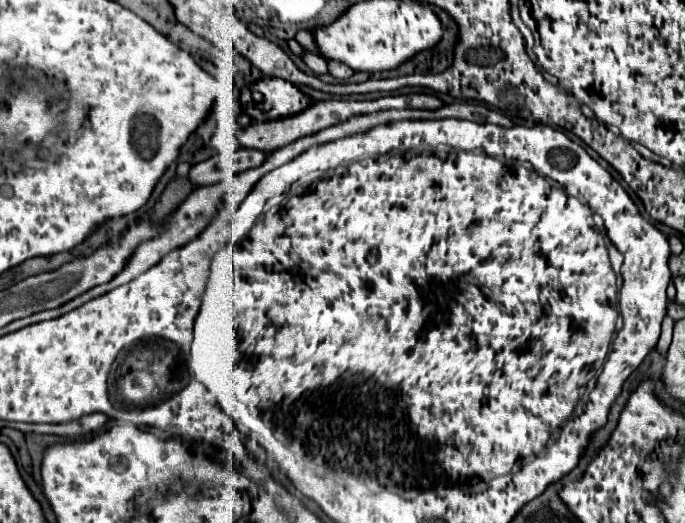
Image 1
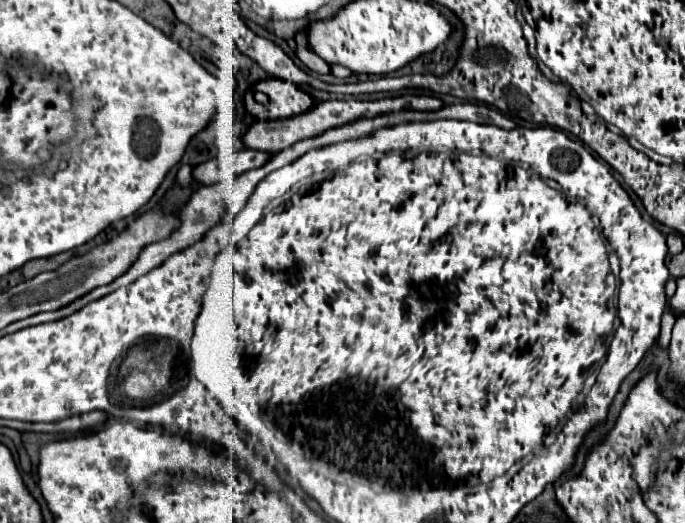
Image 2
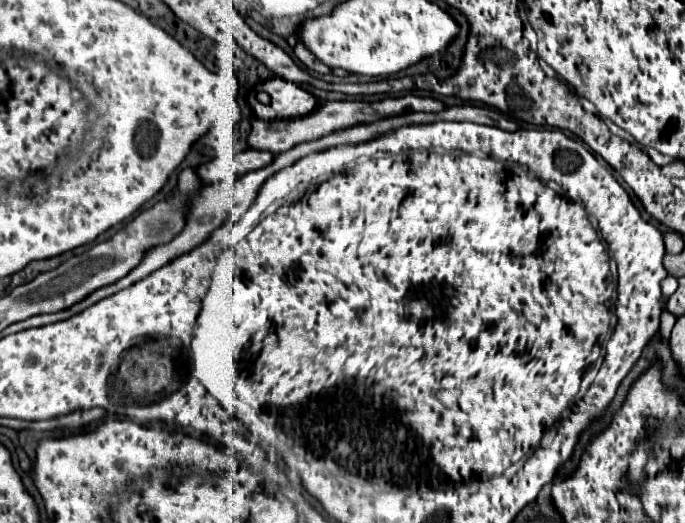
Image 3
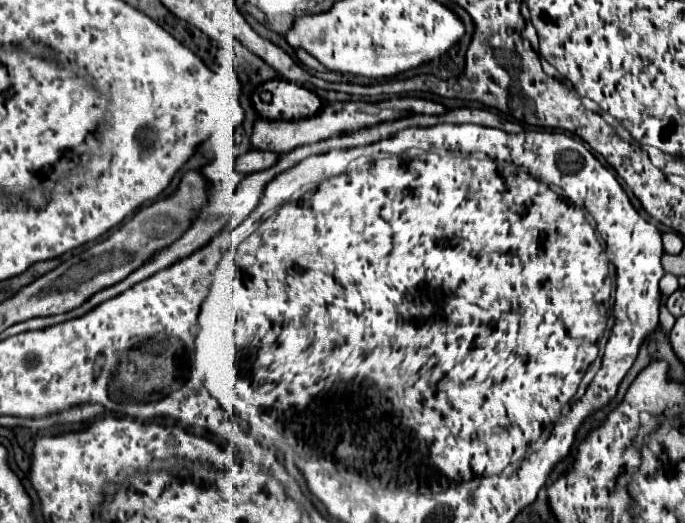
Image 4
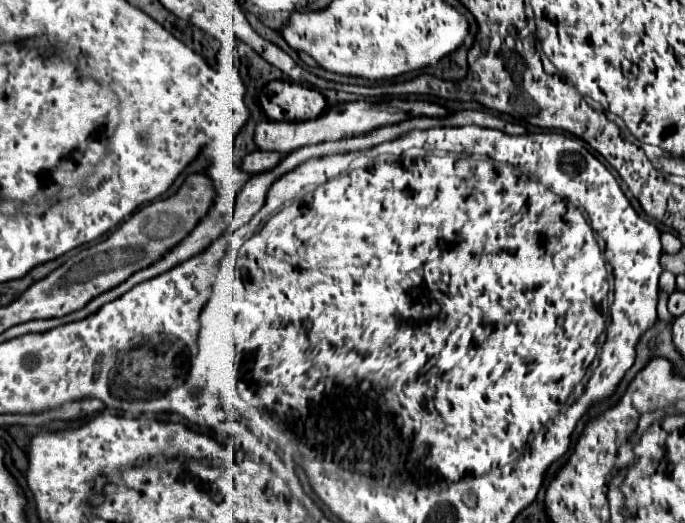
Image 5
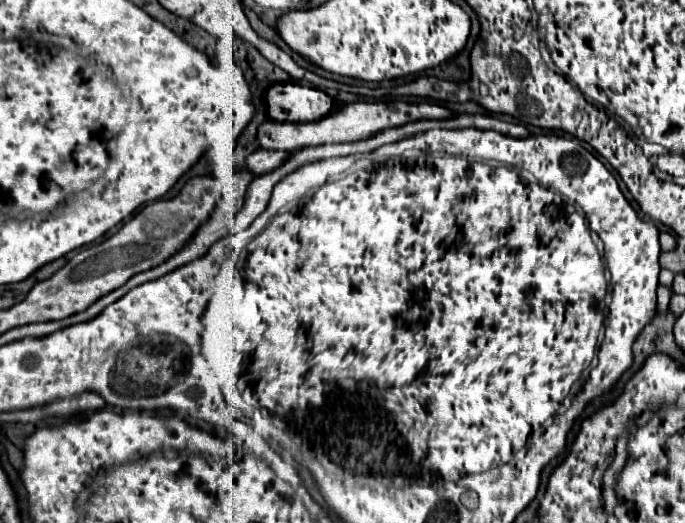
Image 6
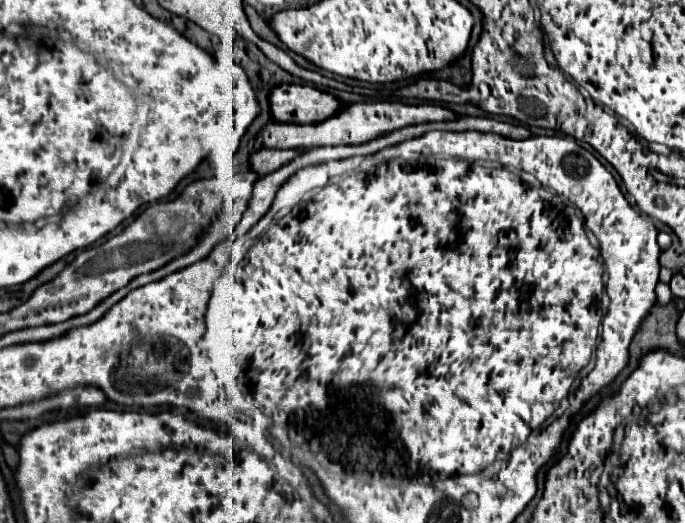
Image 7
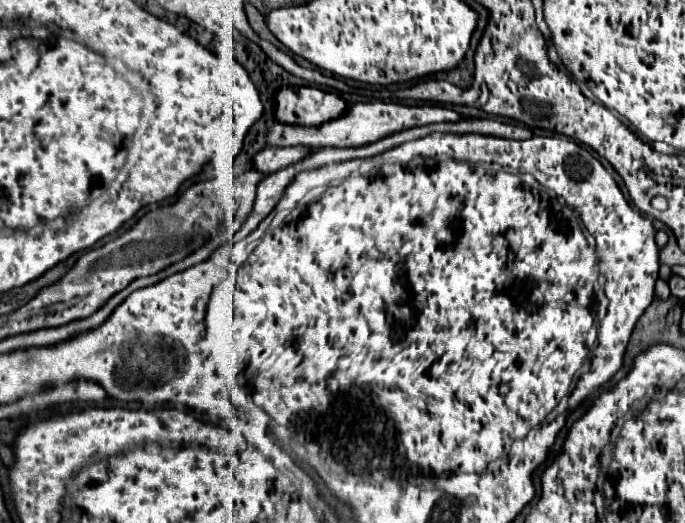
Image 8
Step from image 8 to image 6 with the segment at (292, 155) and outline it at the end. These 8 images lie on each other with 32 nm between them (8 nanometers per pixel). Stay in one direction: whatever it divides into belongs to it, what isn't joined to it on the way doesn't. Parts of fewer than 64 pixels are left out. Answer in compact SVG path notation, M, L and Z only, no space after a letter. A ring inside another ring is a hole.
M256 150L254 154L250 154L246 158L246 164L248 168L256 174L256 176L262 176L262 174L268 174L272 170L276 170L282 162L286 162L288 158L292 156L292 152L268 152L268 150Z

